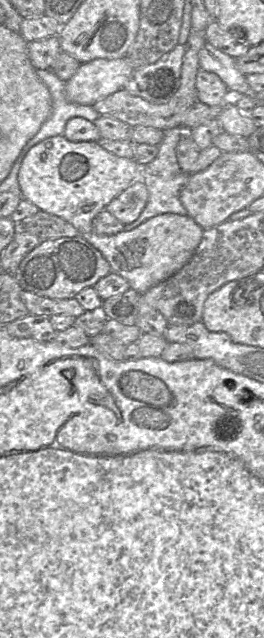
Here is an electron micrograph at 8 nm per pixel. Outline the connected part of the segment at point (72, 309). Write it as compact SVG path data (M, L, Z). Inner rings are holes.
M23 290L21 299L27 307L28 314L36 316L64 314L77 318L86 311L75 298L51 299Z

